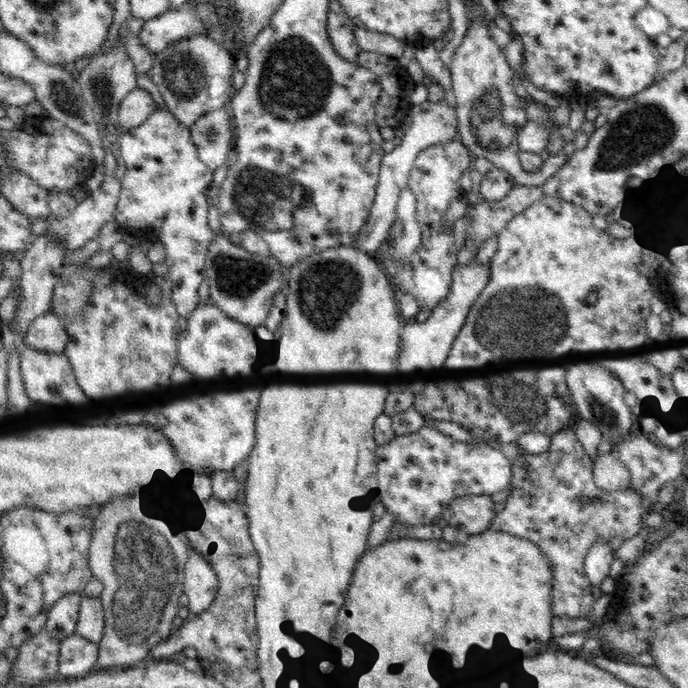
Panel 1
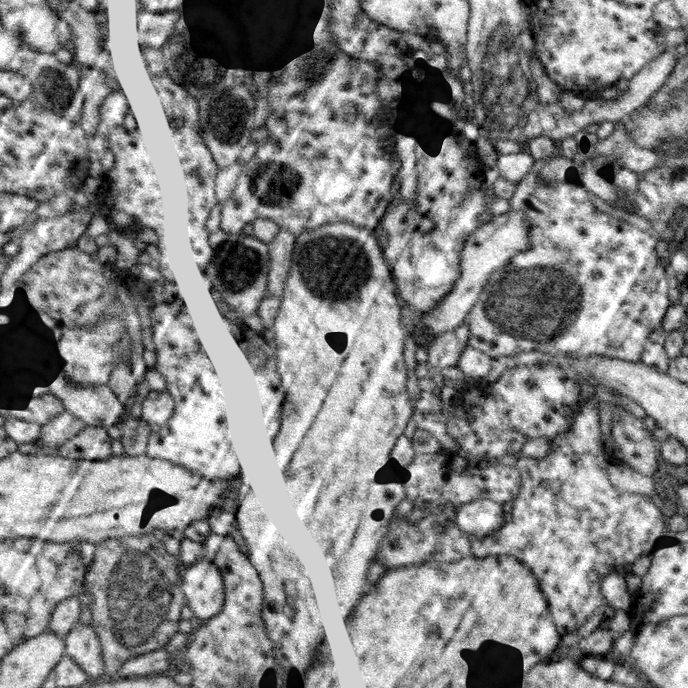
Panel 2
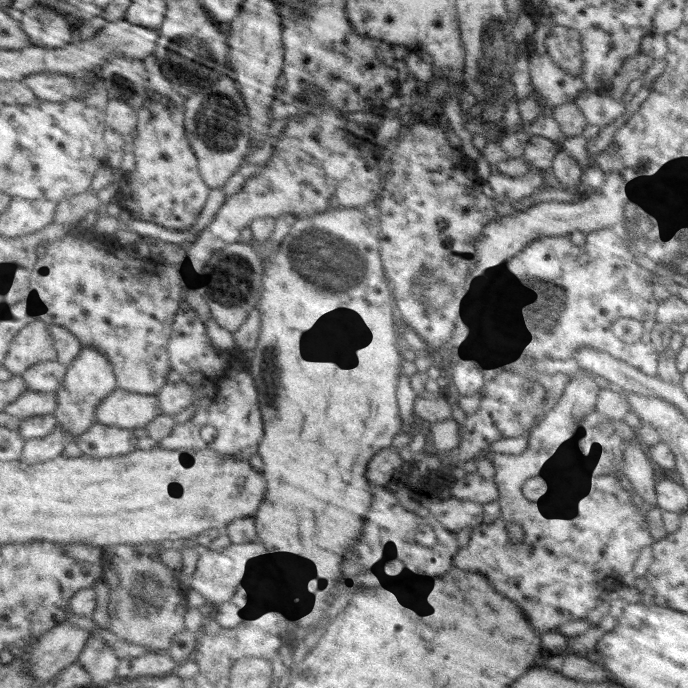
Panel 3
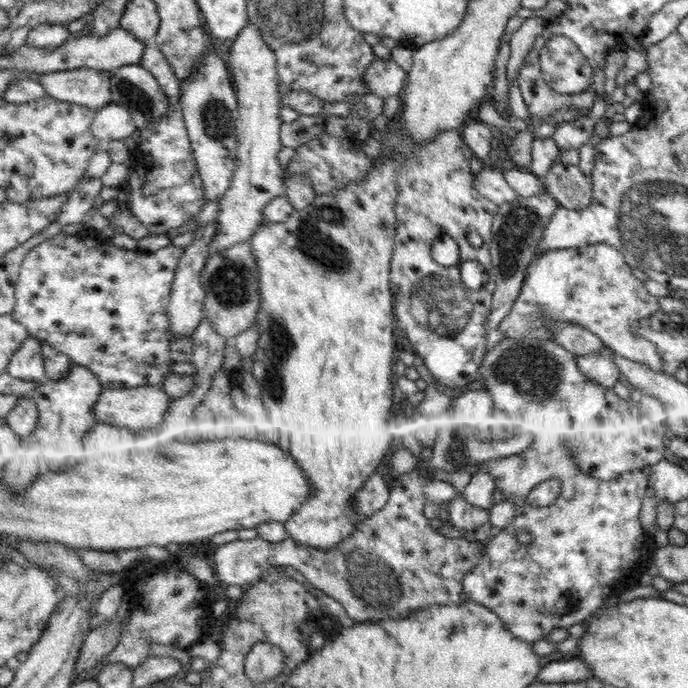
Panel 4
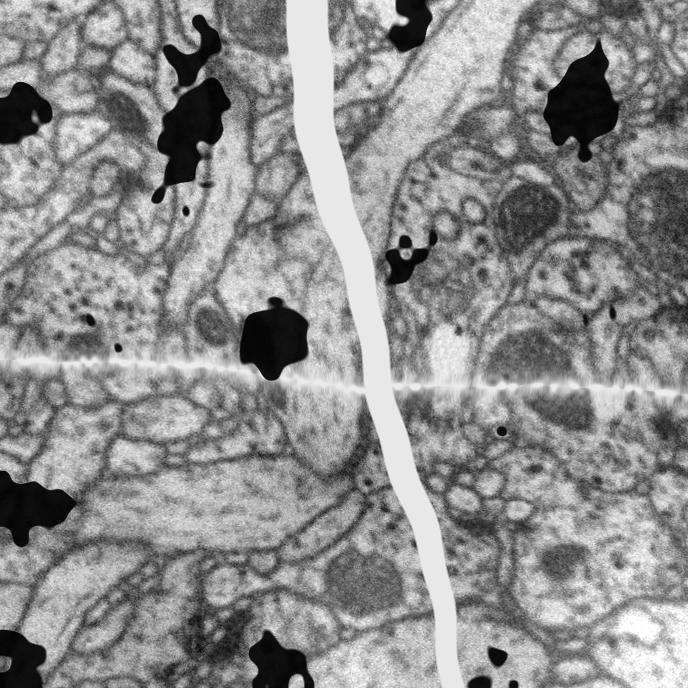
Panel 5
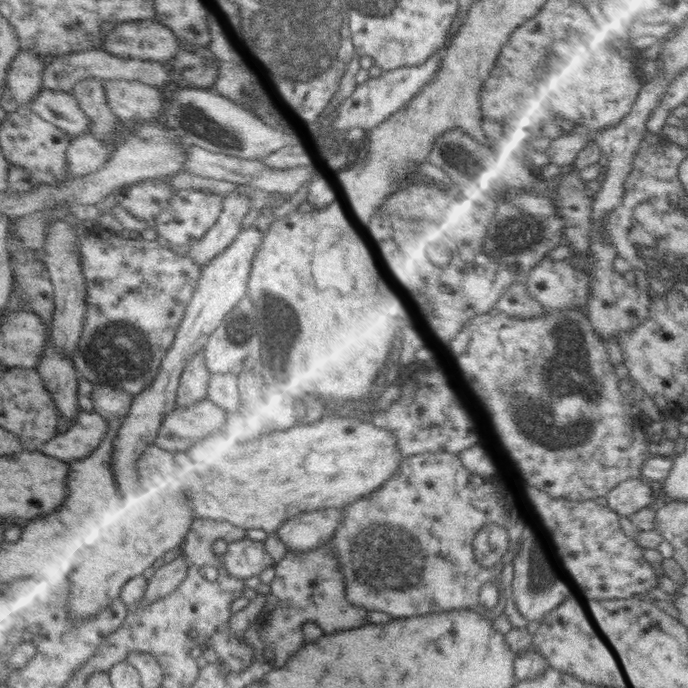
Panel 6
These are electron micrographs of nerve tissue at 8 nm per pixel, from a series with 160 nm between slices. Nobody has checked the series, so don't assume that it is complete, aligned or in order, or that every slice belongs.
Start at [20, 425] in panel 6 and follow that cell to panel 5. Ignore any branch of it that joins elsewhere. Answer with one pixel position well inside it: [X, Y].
[6, 397]

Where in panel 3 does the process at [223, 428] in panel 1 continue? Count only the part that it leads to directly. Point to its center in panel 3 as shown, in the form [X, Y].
[229, 399]

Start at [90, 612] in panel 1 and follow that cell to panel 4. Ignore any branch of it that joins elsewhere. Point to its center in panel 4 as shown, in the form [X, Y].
[119, 680]

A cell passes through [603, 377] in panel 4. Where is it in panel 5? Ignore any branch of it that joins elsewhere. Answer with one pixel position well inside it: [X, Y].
[604, 330]

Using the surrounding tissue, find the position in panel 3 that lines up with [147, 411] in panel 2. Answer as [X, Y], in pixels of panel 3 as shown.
[159, 407]

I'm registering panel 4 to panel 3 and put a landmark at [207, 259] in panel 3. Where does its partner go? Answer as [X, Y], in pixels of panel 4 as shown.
[205, 247]

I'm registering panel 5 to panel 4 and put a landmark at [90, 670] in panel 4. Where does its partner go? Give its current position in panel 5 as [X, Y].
[66, 671]

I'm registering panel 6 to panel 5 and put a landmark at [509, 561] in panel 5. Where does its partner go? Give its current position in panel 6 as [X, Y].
[508, 544]

